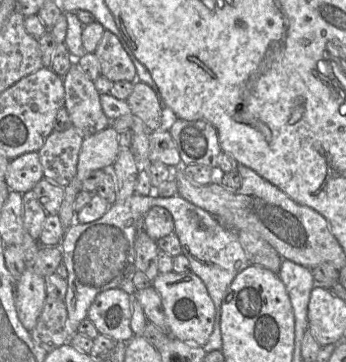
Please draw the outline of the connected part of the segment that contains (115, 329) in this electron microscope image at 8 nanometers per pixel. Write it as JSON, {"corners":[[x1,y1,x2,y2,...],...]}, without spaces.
{"corners":[[112,288,98,294,87,312,99,334,127,342,134,333,131,329,131,295]]}

